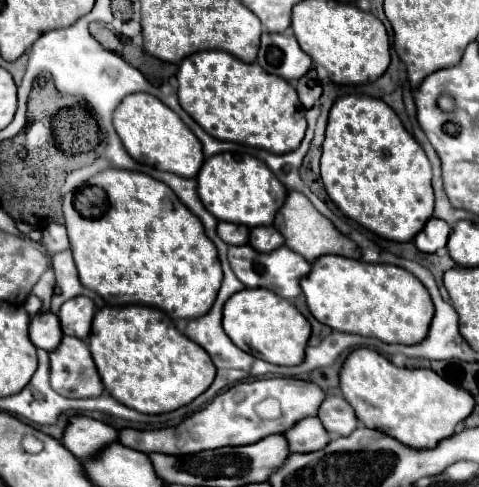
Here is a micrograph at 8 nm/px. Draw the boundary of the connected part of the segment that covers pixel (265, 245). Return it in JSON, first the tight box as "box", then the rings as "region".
{"box":[250,225,284,253],"region":[[[270,225],[270,227],[254,227],[250,229],[250,245],[260,253],[270,253],[284,245],[282,235]]]}

